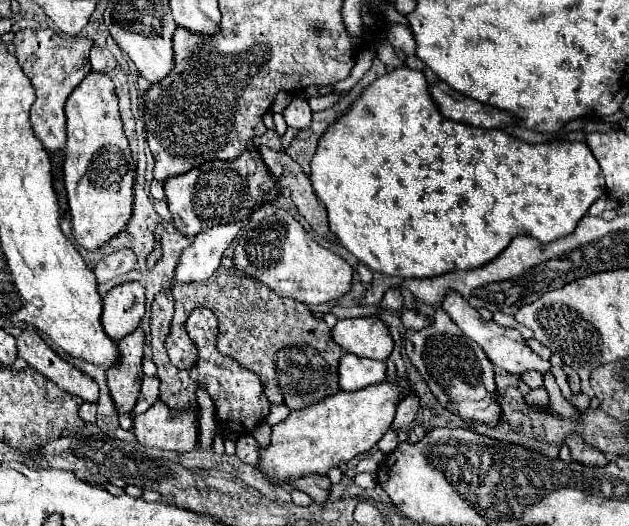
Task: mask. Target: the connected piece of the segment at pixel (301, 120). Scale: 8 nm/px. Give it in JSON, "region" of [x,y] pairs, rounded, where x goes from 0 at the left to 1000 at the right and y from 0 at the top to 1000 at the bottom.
{"region":[[[469,184],[456,207],[450,211],[450,222],[453,222],[453,234],[459,241],[469,241],[469,245],[488,245],[494,238],[494,207],[488,200],[488,188],[485,184]]]}

